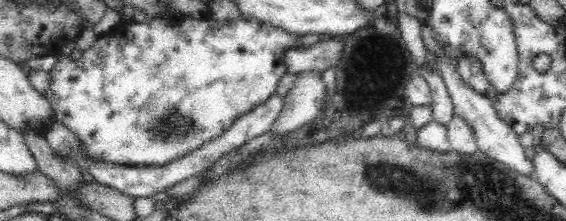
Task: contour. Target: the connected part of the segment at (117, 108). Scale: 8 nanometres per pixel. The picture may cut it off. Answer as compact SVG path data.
M240 16L234 22L214 20L210 17L201 20L182 17L179 24L172 24L166 20L146 19L144 22L122 23L114 27L110 34L101 36L90 48L84 51L81 58L72 60L70 56L59 54L57 62L51 69L51 91L49 102L53 115L62 123L81 144L81 153L85 163L108 163L121 167L162 166L185 157L188 153L199 149L208 141L220 138L239 117L254 109L256 105L264 103L276 91L276 85L284 73L282 53L286 49L302 47L296 45L298 39L294 33L288 33L280 28L256 20L246 20Z

